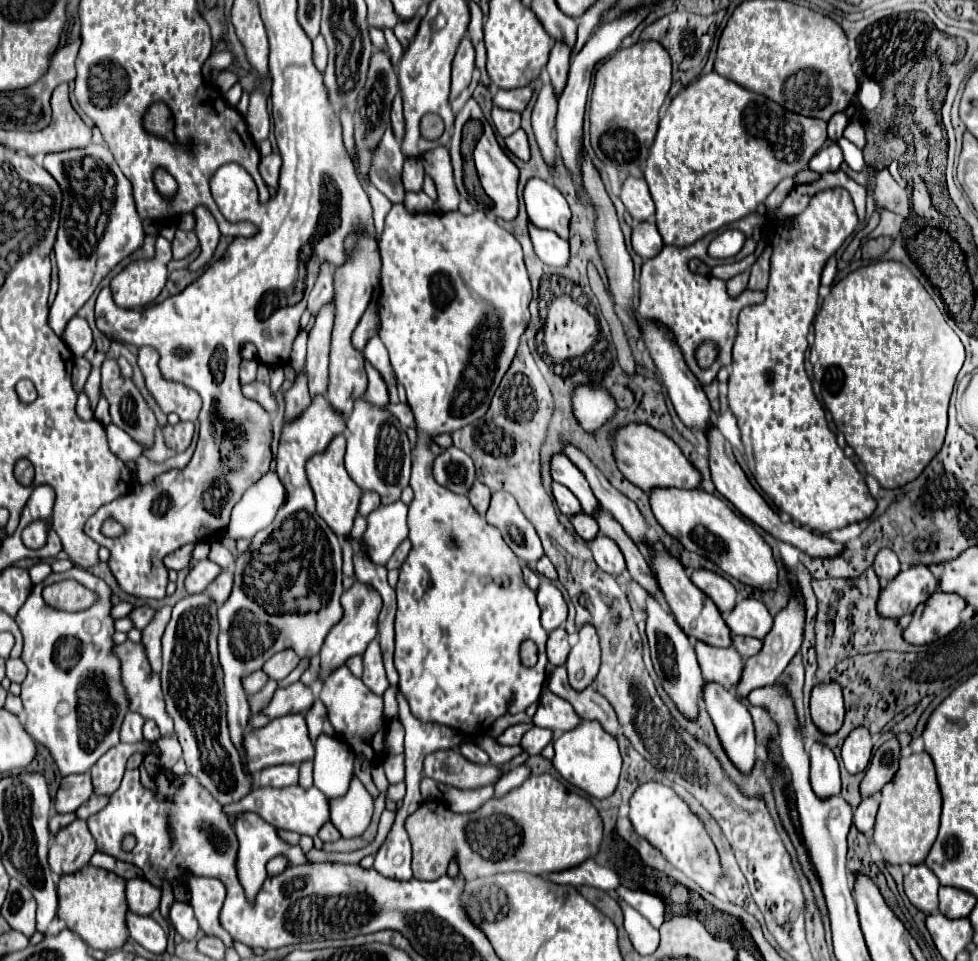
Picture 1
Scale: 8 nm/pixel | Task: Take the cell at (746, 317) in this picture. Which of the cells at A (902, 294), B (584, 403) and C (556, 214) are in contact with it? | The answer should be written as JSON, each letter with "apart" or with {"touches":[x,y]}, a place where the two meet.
{"A":{"touches":[816,313]},"B":"apart","C":"apart"}

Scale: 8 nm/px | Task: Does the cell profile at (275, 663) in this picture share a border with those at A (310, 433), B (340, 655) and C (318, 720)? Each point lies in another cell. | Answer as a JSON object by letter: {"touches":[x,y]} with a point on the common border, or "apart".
{"A":{"touches":[282,650]},"B":"apart","C":"apart"}

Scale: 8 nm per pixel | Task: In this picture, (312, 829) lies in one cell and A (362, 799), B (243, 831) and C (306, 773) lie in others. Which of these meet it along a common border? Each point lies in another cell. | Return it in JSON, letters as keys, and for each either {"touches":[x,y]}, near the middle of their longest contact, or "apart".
{"A":{"touches":[330,810]},"B":{"touches":[260,817]},"C":{"touches":[305,787]}}

